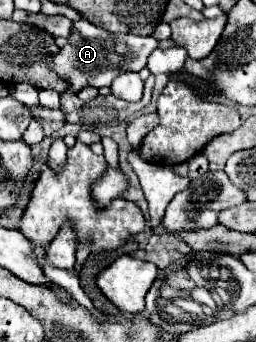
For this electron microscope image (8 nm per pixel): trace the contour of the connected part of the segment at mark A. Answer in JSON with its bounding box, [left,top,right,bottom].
[50,19,158,93]

